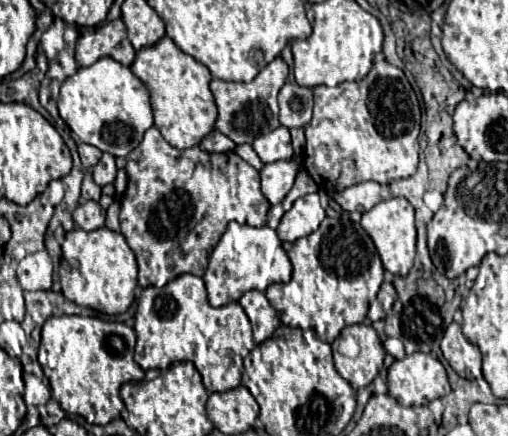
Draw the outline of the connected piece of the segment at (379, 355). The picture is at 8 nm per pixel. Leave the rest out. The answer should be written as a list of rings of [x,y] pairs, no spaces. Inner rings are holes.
[[[352,325],[346,327],[342,337],[332,345],[334,349],[334,363],[338,373],[354,387],[366,387],[372,383],[372,379],[380,373],[382,369],[382,361],[384,361],[384,347],[376,335],[376,331],[372,329],[372,325]],[[346,333],[354,337],[354,341],[358,343],[358,353],[356,357],[346,357],[346,353],[342,353],[342,343],[346,339]]]

